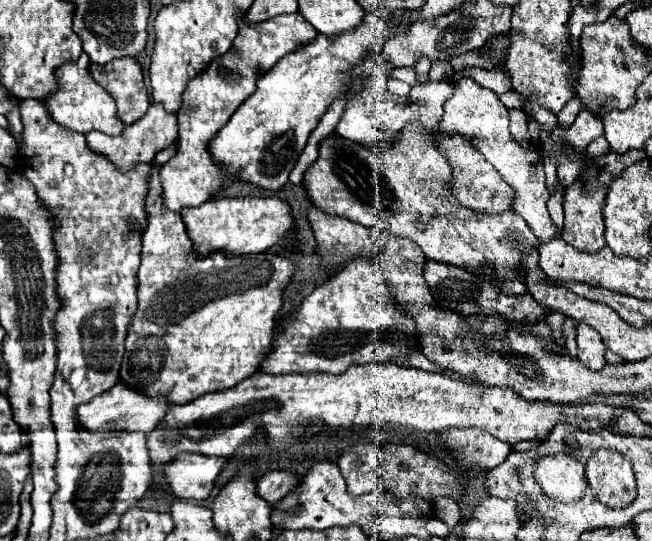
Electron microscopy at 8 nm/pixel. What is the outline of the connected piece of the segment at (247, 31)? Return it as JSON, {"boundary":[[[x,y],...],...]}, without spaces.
{"boundary":[[[246,14],[238,18],[238,34],[232,42],[232,48],[214,58],[200,74],[196,74],[184,94],[182,110],[178,112],[178,138],[176,154],[160,166],[160,184],[162,184],[162,206],[178,212],[184,206],[200,206],[206,200],[214,198],[224,186],[240,182],[220,162],[214,162],[210,154],[210,140],[216,132],[230,120],[234,108],[242,104],[256,88],[256,80],[266,74],[284,54],[308,44],[316,36],[316,28],[304,20],[302,14],[282,14],[264,22],[248,22]]]}

